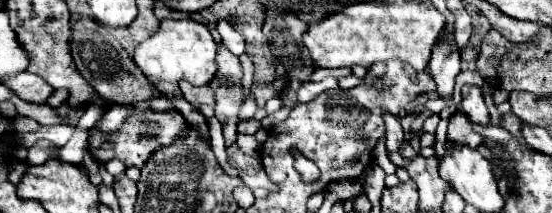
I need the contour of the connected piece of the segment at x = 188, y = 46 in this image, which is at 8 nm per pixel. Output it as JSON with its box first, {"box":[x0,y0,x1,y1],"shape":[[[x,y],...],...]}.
{"box":[133,19,217,85],"shape":[[[163,19],[159,29],[153,35],[149,35],[149,39],[141,41],[135,47],[133,61],[151,83],[159,83],[159,81],[179,83],[181,79],[185,79],[191,85],[205,85],[213,79],[217,71],[215,51],[217,51],[217,43],[205,25],[193,19],[179,19],[179,21]]]}

